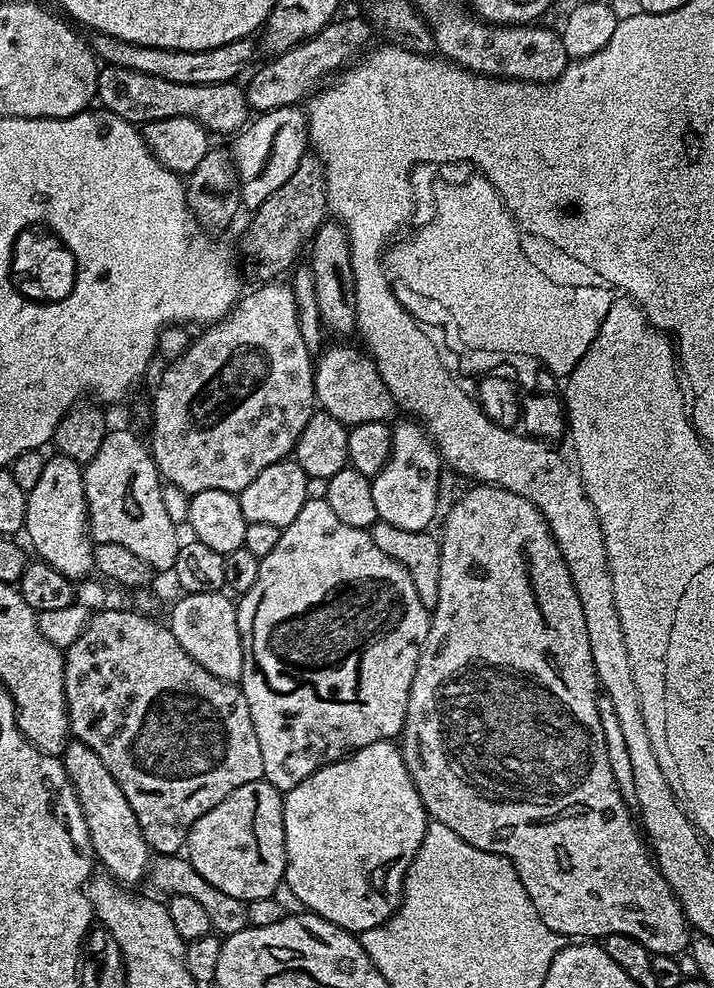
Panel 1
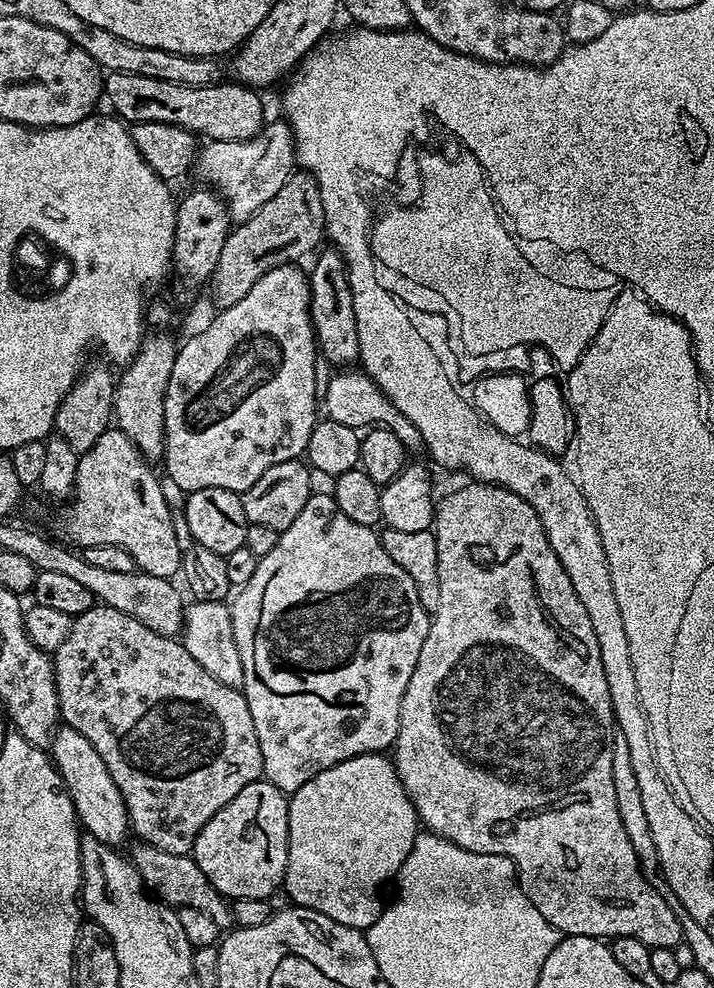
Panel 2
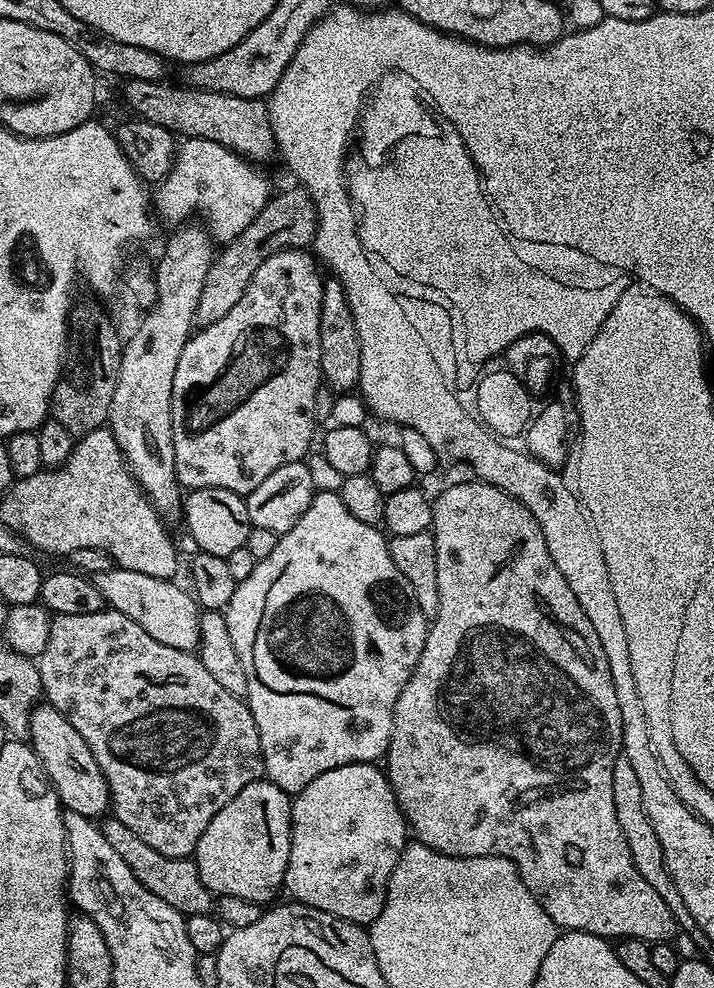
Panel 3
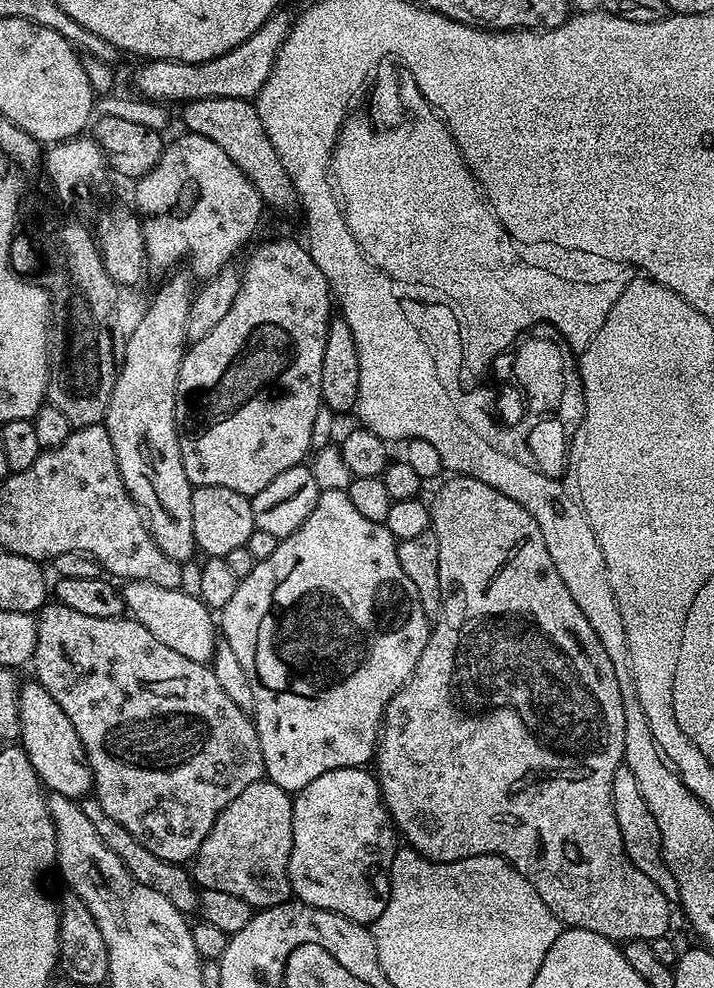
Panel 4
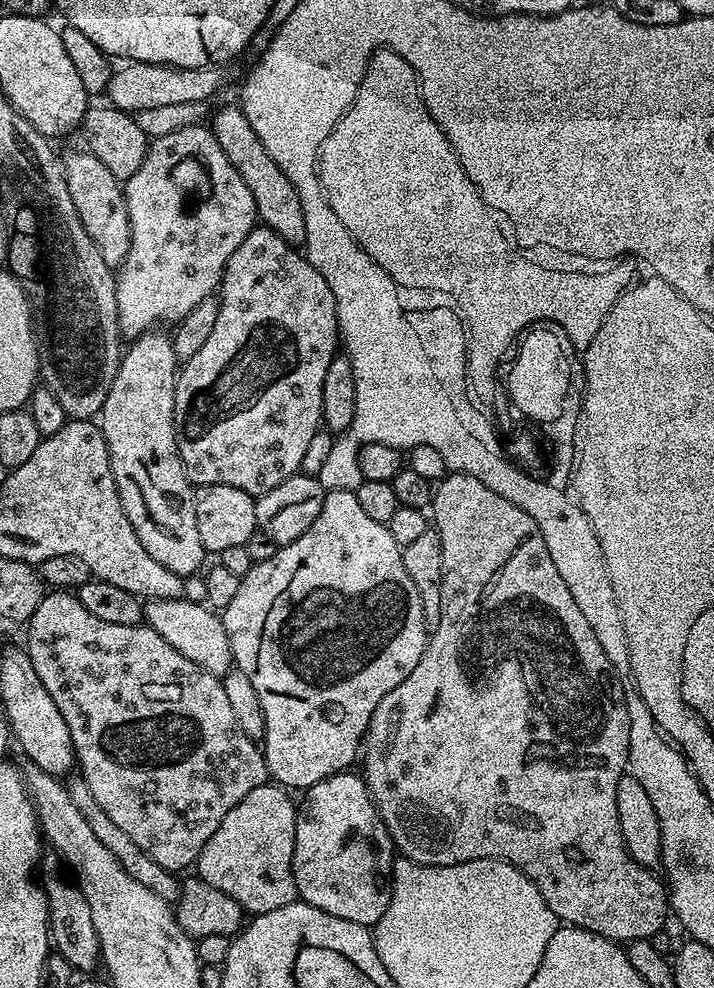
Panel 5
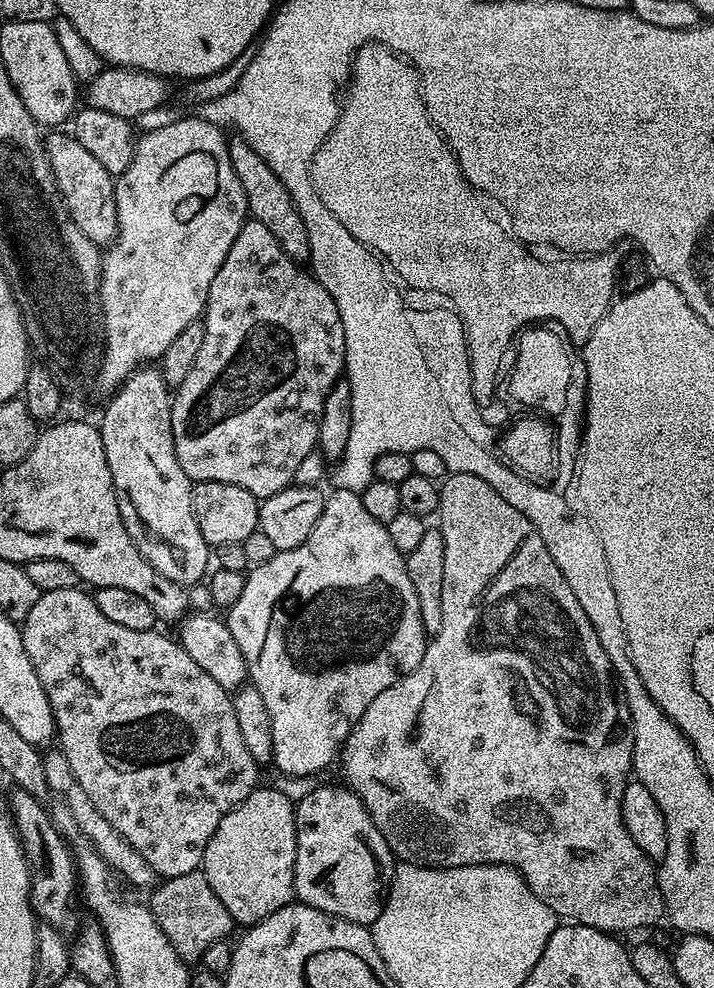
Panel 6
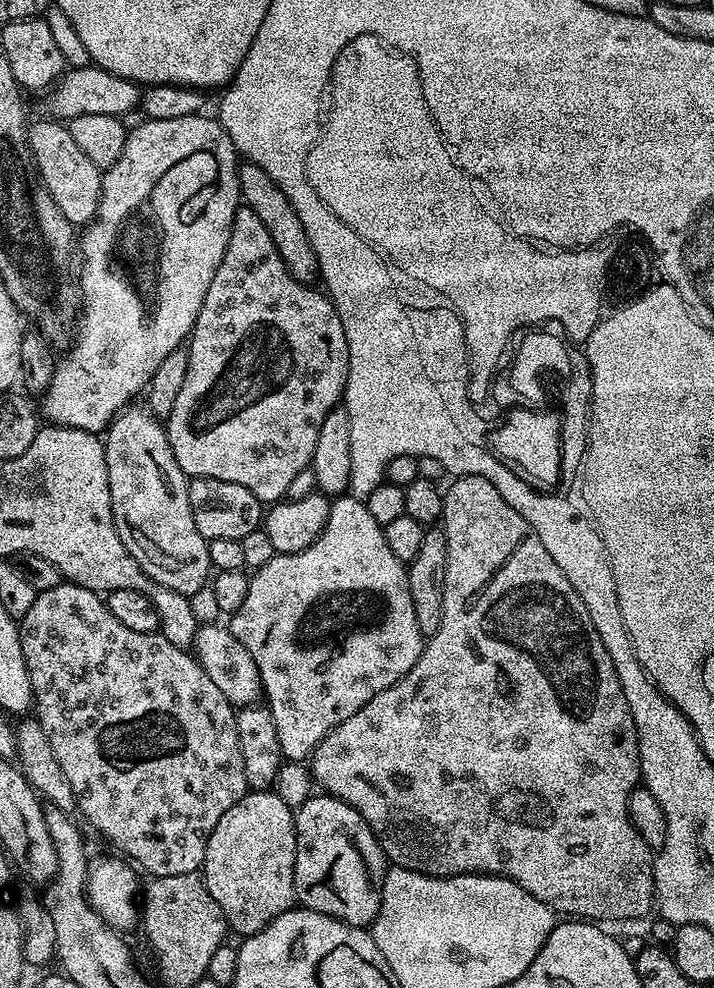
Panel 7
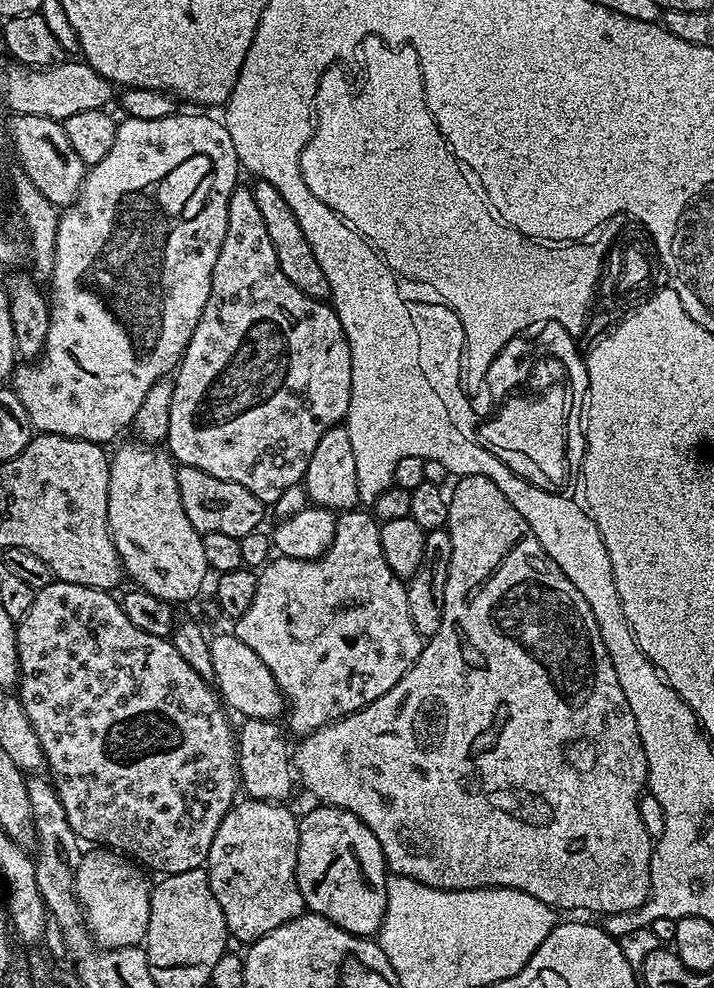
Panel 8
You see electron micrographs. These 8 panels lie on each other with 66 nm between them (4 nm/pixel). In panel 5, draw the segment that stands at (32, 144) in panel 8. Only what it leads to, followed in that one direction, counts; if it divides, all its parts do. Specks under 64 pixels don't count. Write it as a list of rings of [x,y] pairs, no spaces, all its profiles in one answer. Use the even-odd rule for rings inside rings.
[[[79,151],[70,153],[62,160],[70,198],[74,198],[74,210],[78,210],[78,218],[86,234],[90,234],[94,246],[98,246],[98,254],[102,254],[108,268],[116,270],[123,264],[132,245],[130,218],[122,184],[114,174],[110,174],[110,170],[106,170],[106,166],[102,166],[102,162],[98,162],[98,158],[92,156],[91,152]]]

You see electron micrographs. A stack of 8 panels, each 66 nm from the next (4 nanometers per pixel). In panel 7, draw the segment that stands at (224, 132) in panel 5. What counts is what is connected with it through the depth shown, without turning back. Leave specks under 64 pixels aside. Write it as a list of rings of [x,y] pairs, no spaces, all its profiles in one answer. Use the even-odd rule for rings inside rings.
[[[247,162],[241,163],[238,175],[243,203],[250,210],[254,210],[254,214],[258,214],[258,218],[262,218],[262,226],[266,226],[266,231],[274,241],[274,250],[278,250],[282,262],[286,262],[287,272],[294,278],[298,278],[298,282],[315,285],[320,280],[318,258],[314,246],[310,246],[310,238],[306,238],[306,230],[302,230],[302,221],[298,218],[298,210],[294,210],[294,206],[290,206],[290,198],[286,198],[286,194],[282,194],[278,182],[274,182],[274,178],[270,178],[270,174],[266,174],[266,170],[262,170],[262,166]]]

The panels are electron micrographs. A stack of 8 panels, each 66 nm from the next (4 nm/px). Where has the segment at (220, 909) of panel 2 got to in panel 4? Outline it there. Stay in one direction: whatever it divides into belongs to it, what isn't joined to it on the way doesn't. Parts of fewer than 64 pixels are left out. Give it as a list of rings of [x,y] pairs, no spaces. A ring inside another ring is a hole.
[[[85,799],[83,806],[86,818],[90,818],[94,830],[98,830],[100,841],[110,850],[114,850],[118,858],[122,858],[126,870],[130,870],[130,874],[134,874],[134,878],[138,878],[142,886],[150,886],[150,890],[162,894],[162,898],[166,898],[166,902],[170,902],[170,906],[174,906],[179,912],[191,914],[197,911],[200,892],[193,873],[185,865],[166,862],[158,858],[158,854],[150,854],[150,850],[146,850],[146,846],[142,846],[142,842],[138,842],[138,838],[134,838],[130,830],[126,830],[126,826],[118,826],[118,822],[114,822],[114,818],[110,818],[110,814],[102,810],[102,806],[96,799]]]

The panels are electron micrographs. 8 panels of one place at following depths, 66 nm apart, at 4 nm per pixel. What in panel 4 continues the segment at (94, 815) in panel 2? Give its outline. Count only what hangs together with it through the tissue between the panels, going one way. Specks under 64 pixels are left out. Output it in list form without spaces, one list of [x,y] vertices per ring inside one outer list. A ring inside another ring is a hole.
[[[39,682],[31,683],[21,685],[19,747],[30,758],[30,766],[34,766],[36,777],[49,793],[57,792],[66,798],[79,801],[93,791],[94,785],[92,767],[78,738],[78,730],[74,730],[62,706],[58,706],[58,702],[50,698],[48,691]]]

